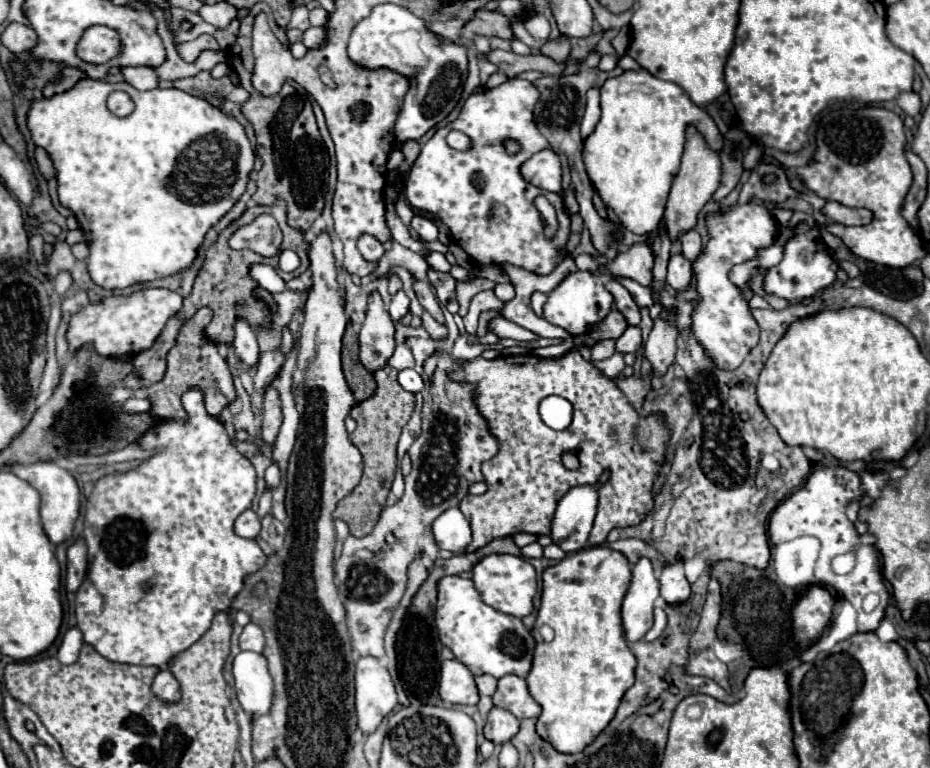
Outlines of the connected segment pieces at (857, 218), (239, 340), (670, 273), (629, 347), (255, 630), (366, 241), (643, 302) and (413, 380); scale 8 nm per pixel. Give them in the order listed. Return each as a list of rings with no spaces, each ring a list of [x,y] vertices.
[[[827,202],[823,212],[835,222],[845,224],[845,226],[863,226],[873,220],[871,210],[867,208],[847,208],[845,204],[835,204],[835,202]]]
[[[243,320],[235,322],[235,342],[233,342],[235,354],[245,364],[245,368],[253,368],[259,362],[259,346],[257,336],[251,326],[247,326]]]
[[[671,256],[669,268],[667,268],[667,284],[675,292],[683,292],[689,288],[691,278],[693,278],[691,262],[685,256]]]
[[[635,326],[635,328],[627,328],[623,332],[621,338],[617,338],[617,352],[621,354],[627,354],[627,352],[637,352],[643,344],[643,338],[641,338],[641,328]]]
[[[247,624],[243,628],[243,634],[239,638],[239,646],[241,650],[251,650],[251,652],[261,652],[265,646],[265,638],[263,638],[263,630],[257,624]]]
[[[363,234],[357,240],[357,248],[363,254],[363,258],[369,260],[369,262],[377,262],[383,256],[383,252],[385,252],[383,244],[379,240],[375,240],[375,236],[367,236],[367,234]]]
[[[617,278],[617,280],[631,292],[631,296],[635,298],[635,302],[637,302],[639,306],[653,306],[651,288],[641,286],[639,282],[635,282],[635,280],[631,280],[631,278]]]
[[[411,368],[399,372],[399,384],[401,384],[407,392],[413,392],[413,394],[421,392],[423,386],[425,386],[425,384],[423,384],[423,378],[421,378],[415,370],[411,370]]]

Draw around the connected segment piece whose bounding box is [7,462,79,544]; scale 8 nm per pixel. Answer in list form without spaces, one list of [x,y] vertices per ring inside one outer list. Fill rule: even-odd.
[[[35,462],[29,466],[7,466],[7,470],[21,480],[27,480],[39,494],[41,494],[41,522],[45,528],[45,534],[53,544],[61,544],[65,538],[71,536],[73,524],[79,516],[79,486],[77,480],[55,462]]]

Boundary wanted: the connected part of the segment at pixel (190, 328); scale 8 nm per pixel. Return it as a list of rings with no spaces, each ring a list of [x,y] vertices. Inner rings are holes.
[[[201,308],[179,332],[177,344],[175,348],[169,352],[167,356],[167,372],[165,378],[157,384],[151,384],[147,388],[147,394],[153,402],[151,412],[159,418],[165,420],[181,420],[187,412],[181,404],[181,396],[183,392],[187,392],[187,388],[199,388],[205,394],[205,404],[207,404],[207,412],[211,416],[221,414],[223,408],[227,408],[235,398],[235,386],[231,380],[231,372],[227,368],[227,362],[219,356],[219,348],[207,340],[207,336],[203,334],[203,328],[211,322],[211,310],[209,308]]]

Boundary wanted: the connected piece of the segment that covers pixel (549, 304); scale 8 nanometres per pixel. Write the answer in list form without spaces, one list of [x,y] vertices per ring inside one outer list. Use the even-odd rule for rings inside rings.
[[[578,271],[567,276],[553,292],[547,294],[547,302],[543,306],[543,318],[555,326],[561,326],[571,336],[585,336],[595,326],[599,326],[611,310],[613,310],[611,294],[605,290],[603,280],[591,272]]]

